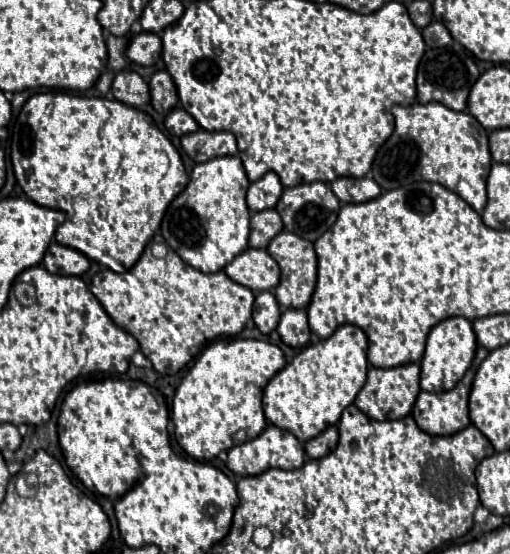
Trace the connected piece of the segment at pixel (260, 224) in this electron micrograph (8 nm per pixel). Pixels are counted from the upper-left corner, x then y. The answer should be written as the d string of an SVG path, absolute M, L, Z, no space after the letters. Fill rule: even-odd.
M264 209L250 219L250 247L266 249L270 239L282 231L282 219L276 209Z

